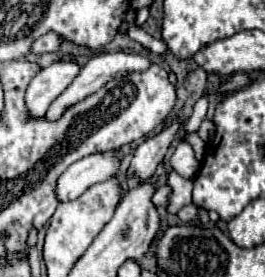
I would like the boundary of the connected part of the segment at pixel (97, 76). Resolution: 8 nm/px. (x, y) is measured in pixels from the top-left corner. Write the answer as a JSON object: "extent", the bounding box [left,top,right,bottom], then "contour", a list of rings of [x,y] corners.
{"extent":[45,51,149,121],"contour":[[[123,51],[99,53],[99,55],[91,57],[89,63],[75,77],[75,81],[49,105],[45,119],[47,121],[59,121],[67,109],[81,103],[85,97],[93,95],[109,79],[125,75],[129,71],[145,71],[147,67],[149,67],[149,61],[145,57],[129,55]]]}

